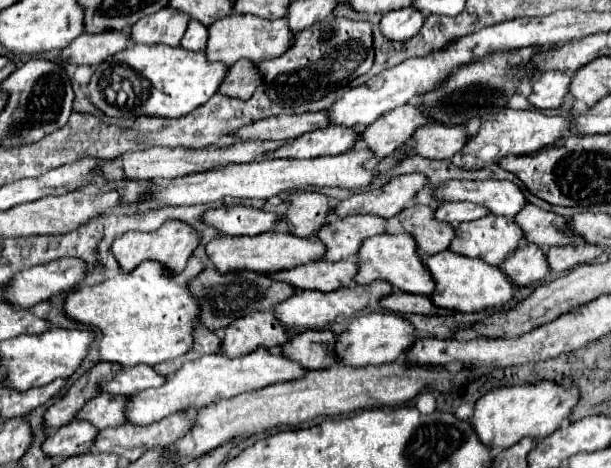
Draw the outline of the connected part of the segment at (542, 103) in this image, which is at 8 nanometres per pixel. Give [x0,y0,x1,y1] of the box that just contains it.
[528,70,570,110]

